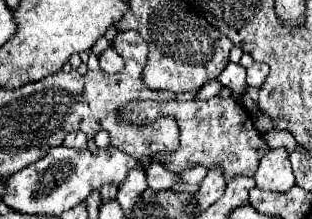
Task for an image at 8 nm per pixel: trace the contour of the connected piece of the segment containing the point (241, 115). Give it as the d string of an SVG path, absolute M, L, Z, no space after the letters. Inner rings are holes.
M213 97L209 101L185 103L167 101L163 105L155 105L155 101L137 101L135 105L131 105L131 109L127 109L127 117L131 117L131 121L153 121L155 117L163 115L173 117L179 125L177 153L157 153L155 157L155 161L159 161L171 173L183 173L195 165L203 165L207 169L221 167L223 177L229 183L237 175L253 177L261 157L269 151L267 143L255 129L253 119L239 105L235 105L233 97Z

